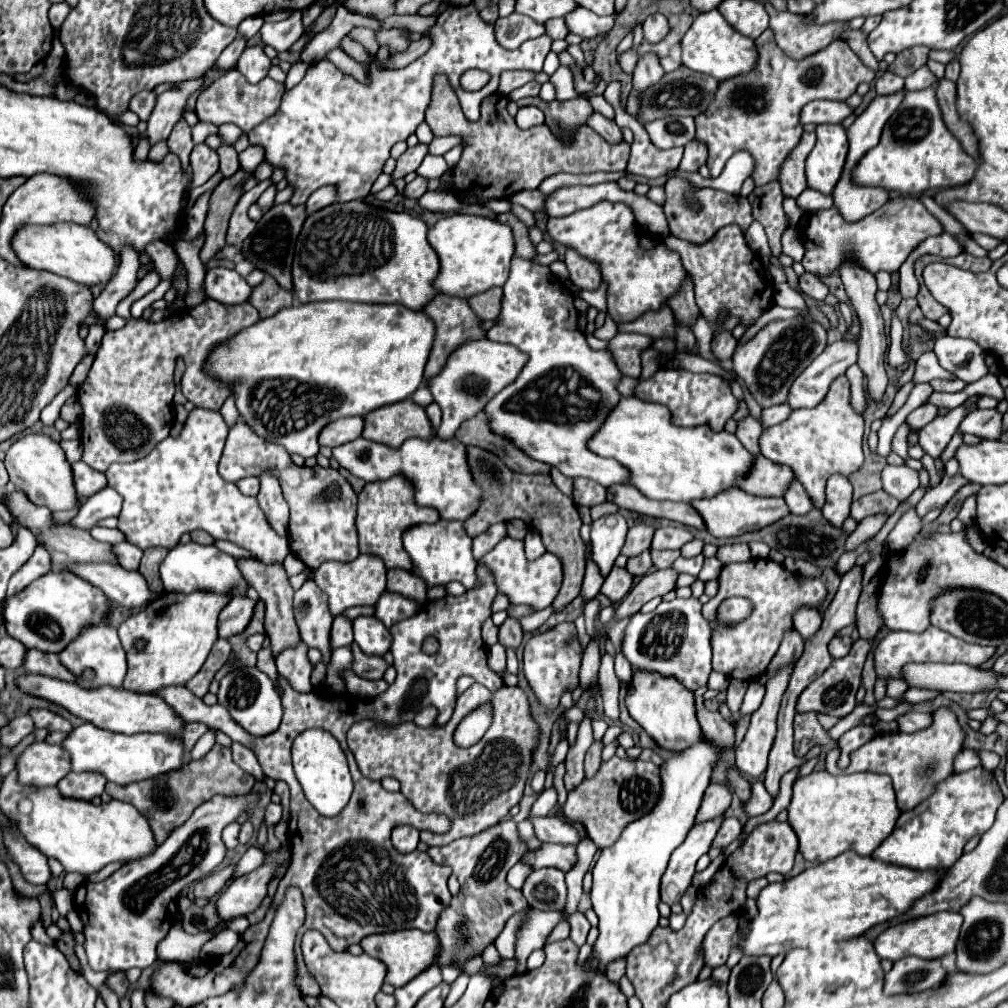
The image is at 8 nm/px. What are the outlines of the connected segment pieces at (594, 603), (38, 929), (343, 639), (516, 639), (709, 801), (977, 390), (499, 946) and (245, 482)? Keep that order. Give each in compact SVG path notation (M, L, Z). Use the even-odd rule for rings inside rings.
M594 598L586 604L583 611L586 623L586 631L590 637L593 637L592 635L594 631L594 622L597 618L599 609L599 601L596 598Z
M36 919L30 929L32 929L32 939L34 939L34 941L38 941L38 943L42 943L42 945L52 945L52 947L56 945L56 941L46 935L46 929L44 929L44 925L42 925L42 919Z
M344 615L334 617L334 625L330 631L330 647L348 647L352 643L352 621L346 619Z
M508 617L502 625L500 625L500 643L504 647L518 647L522 643L522 625L518 619Z
M712 783L704 797L702 797L702 803L700 803L700 809L698 809L698 815L696 815L696 823L704 823L704 821L710 821L710 819L716 819L720 815L724 815L724 811L728 809L730 805L730 789L720 785L720 783Z
M994 373L986 375L986 379L980 379L978 383L966 385L964 391L970 391L970 395L990 395L990 397L996 397L996 399L1004 399L1002 385L998 383L998 377Z
M529 906L514 914L506 923L504 929L495 940L494 944L502 959L511 959L515 953L517 931L524 921Z
M244 477L244 479L240 479L236 485L238 485L238 489L240 489L244 495L250 495L250 497L256 497L258 491L260 491L260 479L258 479L258 477Z

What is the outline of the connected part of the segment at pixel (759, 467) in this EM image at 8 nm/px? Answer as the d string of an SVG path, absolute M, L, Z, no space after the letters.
M762 455L756 457L754 469L748 477L740 479L740 489L760 497L784 497L790 483L796 479L794 471L786 465L778 465Z

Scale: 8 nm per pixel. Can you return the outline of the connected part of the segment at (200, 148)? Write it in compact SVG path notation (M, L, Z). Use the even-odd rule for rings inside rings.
M200 143L192 149L190 167L192 167L192 187L200 187L218 171L218 153L210 149L206 143Z

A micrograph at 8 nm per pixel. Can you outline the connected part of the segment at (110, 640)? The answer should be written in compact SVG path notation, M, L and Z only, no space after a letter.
M108 619L100 621L98 625L92 625L92 627L86 627L82 631L82 635L70 643L70 647L66 647L66 651L62 651L60 655L60 661L62 665L74 675L74 677L80 677L80 671L84 667L90 667L94 669L96 677L94 677L94 687L104 687L104 685L110 685L110 687L122 687L122 681L126 677L126 669L128 669L128 663L126 663L126 651L122 649L120 645L120 639L118 639L118 633L116 629L112 629L108 625Z

